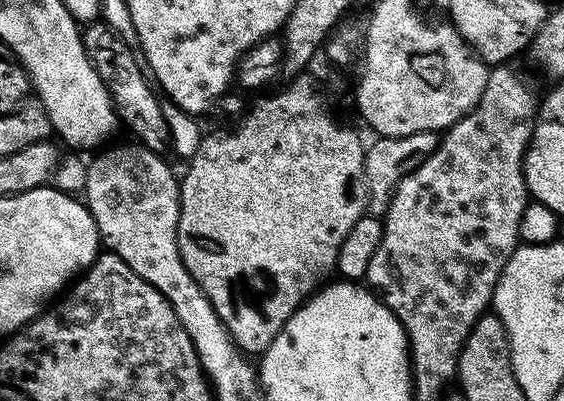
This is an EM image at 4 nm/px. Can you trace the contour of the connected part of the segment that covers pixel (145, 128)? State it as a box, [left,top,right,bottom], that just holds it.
[82,23,170,154]

